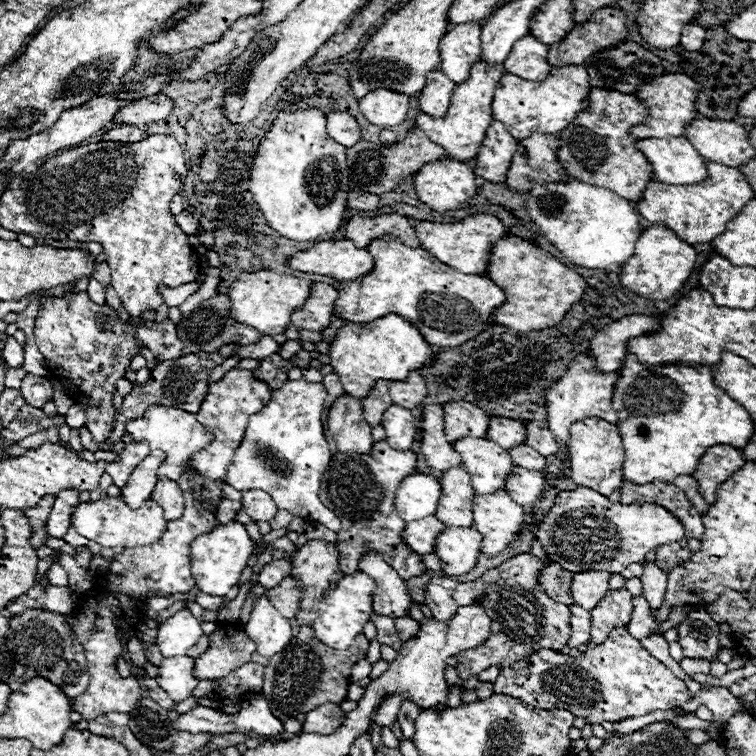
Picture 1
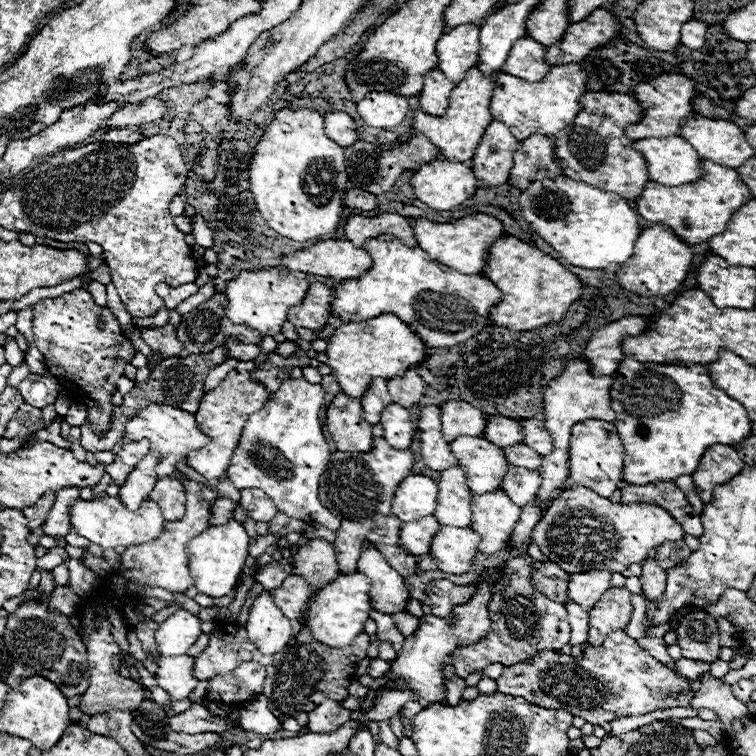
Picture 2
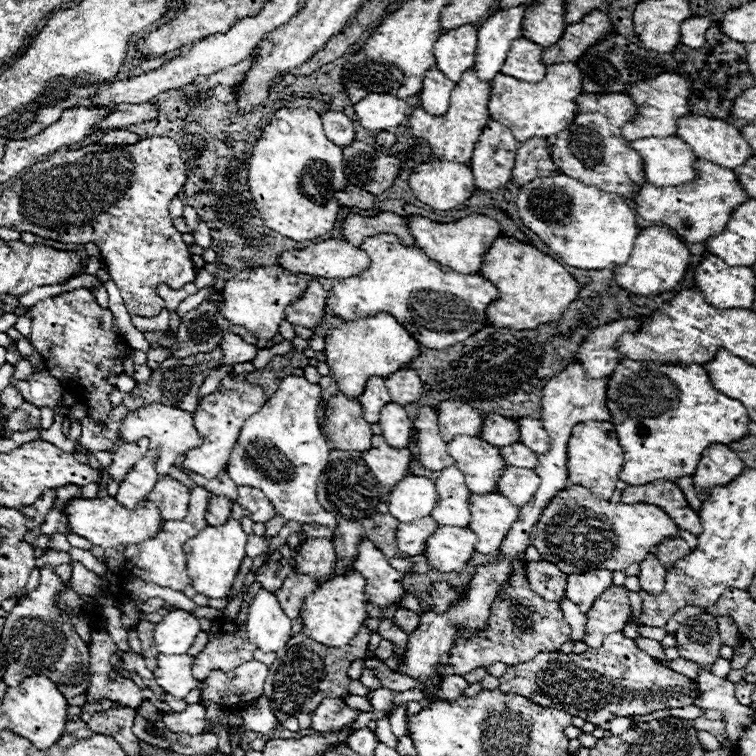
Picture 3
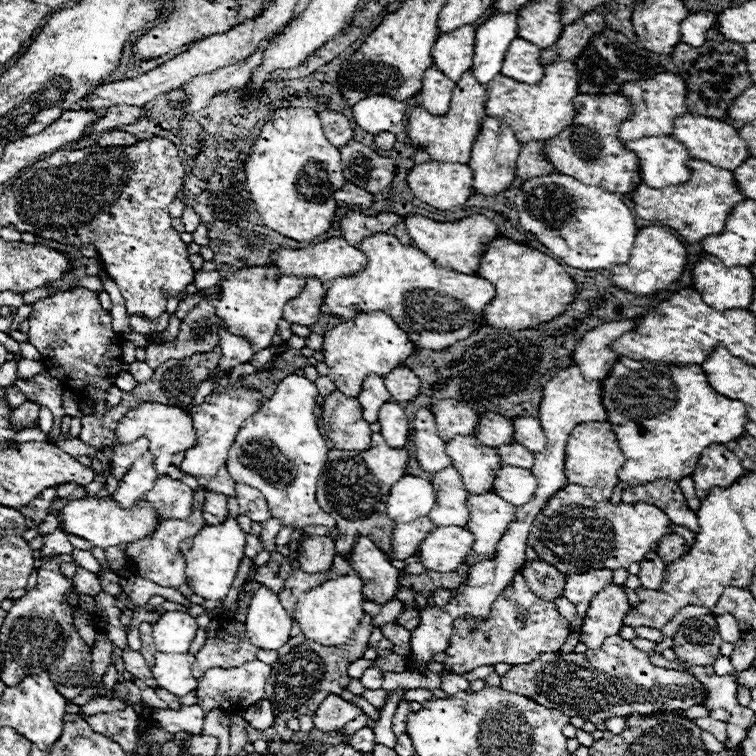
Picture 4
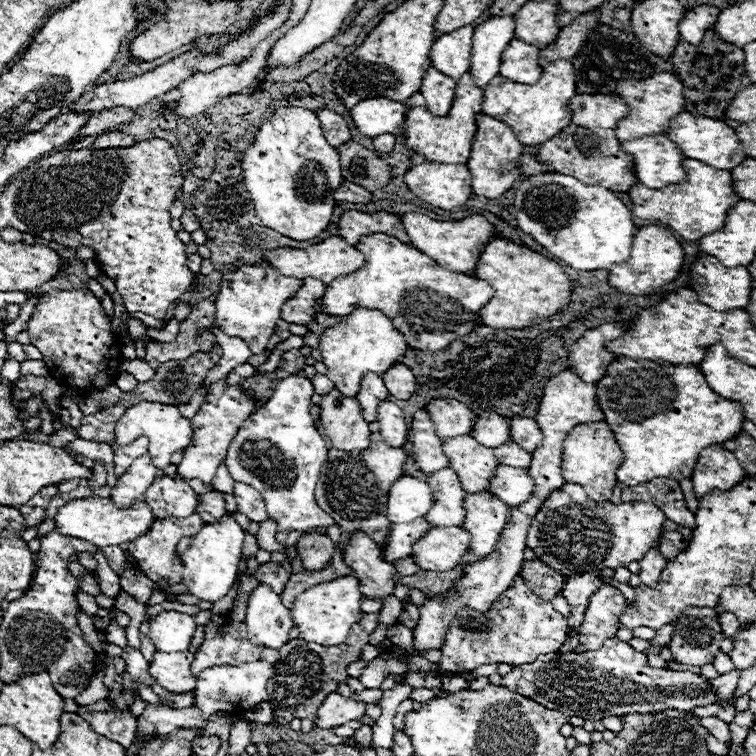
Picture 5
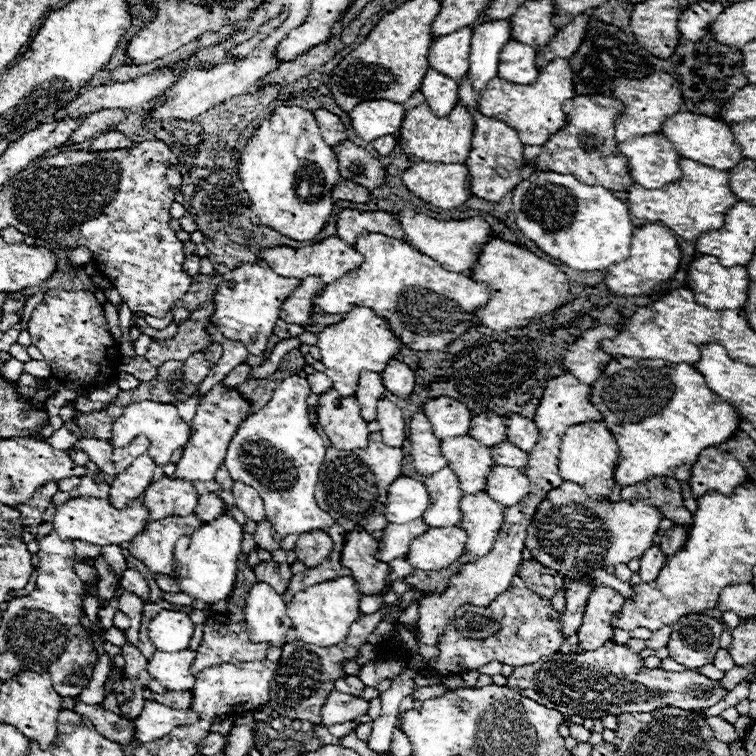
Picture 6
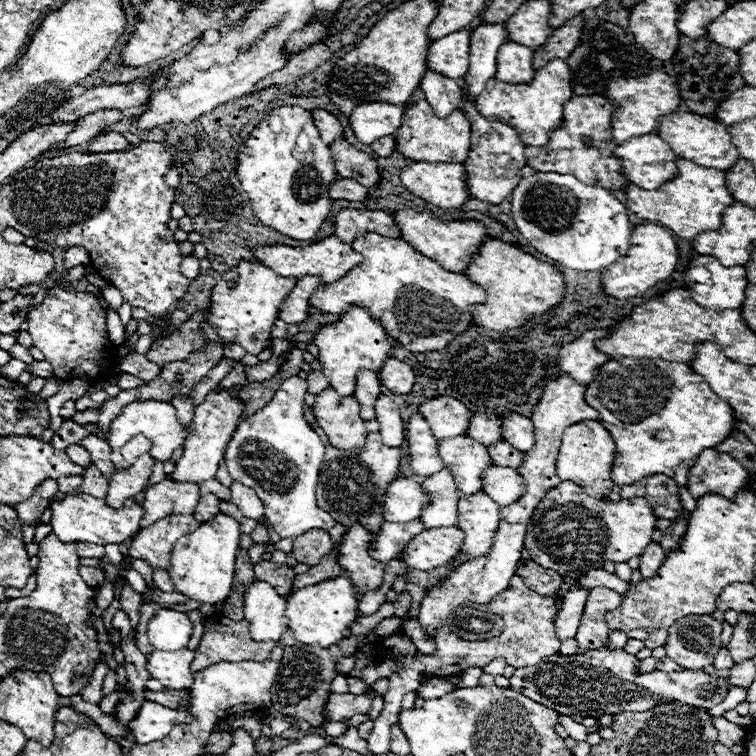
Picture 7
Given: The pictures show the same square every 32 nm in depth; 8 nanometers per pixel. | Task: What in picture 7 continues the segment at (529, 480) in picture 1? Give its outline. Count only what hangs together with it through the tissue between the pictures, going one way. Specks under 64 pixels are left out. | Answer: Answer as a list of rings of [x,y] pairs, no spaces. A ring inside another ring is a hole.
[[[488,468],[482,490],[500,506],[510,506],[524,496],[526,482],[514,468]]]

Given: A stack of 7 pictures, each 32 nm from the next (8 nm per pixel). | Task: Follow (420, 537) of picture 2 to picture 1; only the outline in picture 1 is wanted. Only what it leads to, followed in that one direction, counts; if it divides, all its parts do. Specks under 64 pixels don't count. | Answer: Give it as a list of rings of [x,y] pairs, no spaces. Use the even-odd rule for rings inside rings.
[[[436,516],[412,520],[404,528],[404,540],[418,554],[432,554],[436,546],[436,538],[440,532],[444,532],[444,528],[446,524],[442,524]]]

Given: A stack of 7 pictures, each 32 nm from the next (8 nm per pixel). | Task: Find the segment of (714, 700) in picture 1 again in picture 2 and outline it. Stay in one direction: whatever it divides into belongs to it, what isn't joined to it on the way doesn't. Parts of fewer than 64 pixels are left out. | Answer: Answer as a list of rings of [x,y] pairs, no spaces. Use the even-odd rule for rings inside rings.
[[[702,674],[702,686],[696,692],[696,696],[692,698],[692,702],[688,704],[690,708],[710,708],[718,714],[718,720],[726,726],[726,730],[730,730],[730,722],[732,718],[742,718],[748,712],[746,704],[742,704],[738,698],[734,698],[732,688],[722,684],[718,678],[710,676],[710,674]]]

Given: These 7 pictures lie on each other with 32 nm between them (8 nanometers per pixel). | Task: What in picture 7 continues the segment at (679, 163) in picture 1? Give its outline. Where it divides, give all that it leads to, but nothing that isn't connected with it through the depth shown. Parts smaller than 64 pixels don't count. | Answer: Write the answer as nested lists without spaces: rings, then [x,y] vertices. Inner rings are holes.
[[[658,134],[626,140],[614,152],[622,158],[628,180],[644,190],[656,190],[678,176],[678,156]]]

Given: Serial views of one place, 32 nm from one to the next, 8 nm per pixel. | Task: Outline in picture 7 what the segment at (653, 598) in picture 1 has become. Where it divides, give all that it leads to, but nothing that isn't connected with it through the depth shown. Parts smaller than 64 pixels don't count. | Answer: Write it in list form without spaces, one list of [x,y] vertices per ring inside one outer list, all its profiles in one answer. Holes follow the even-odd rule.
[[[652,542],[650,548],[646,548],[646,552],[642,552],[640,556],[640,574],[642,574],[642,580],[648,580],[652,576],[656,576],[658,568],[662,566],[662,560],[666,558],[662,546],[658,542]]]

